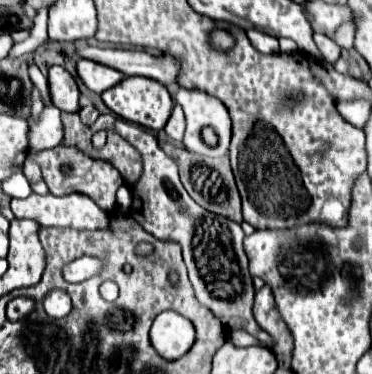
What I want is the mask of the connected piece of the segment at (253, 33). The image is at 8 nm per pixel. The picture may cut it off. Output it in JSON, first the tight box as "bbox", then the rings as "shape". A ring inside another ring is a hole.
{"bbox":[246,28,279,53],"shape":[[[252,28],[246,31],[251,44],[261,53],[279,53],[278,39],[258,29]]]}

